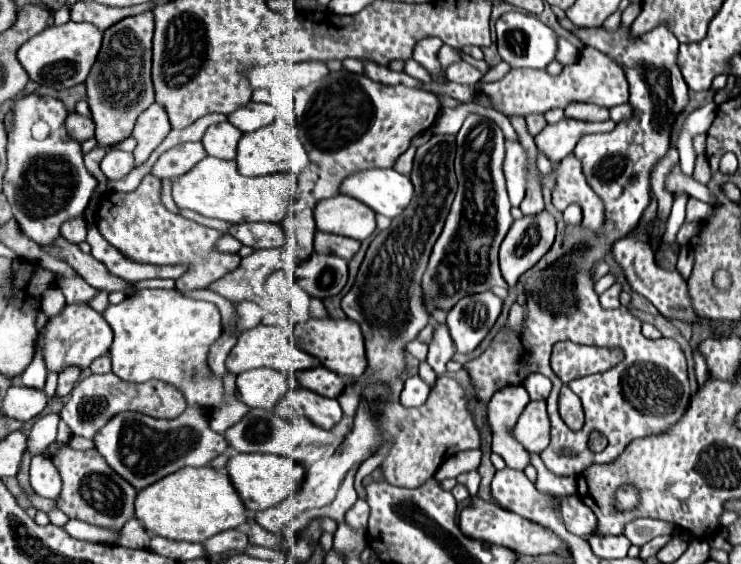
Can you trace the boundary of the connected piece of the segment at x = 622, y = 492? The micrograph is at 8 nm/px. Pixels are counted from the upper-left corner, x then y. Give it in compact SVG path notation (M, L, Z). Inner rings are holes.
M624 485L616 492L616 508L620 508L620 510L622 508L630 510L630 508L634 508L636 504L639 504L639 501L639 492L634 486Z

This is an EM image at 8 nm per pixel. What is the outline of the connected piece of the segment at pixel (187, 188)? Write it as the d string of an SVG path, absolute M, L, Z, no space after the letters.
M206 156L190 172L172 182L172 198L178 208L198 212L206 218L218 218L230 224L282 222L290 210L294 194L296 194L294 174L282 172L248 178L238 174L234 160L220 160L212 156Z

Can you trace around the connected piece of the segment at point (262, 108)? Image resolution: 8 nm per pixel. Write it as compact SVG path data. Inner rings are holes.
M250 102L244 108L238 108L236 112L228 114L228 122L234 124L240 132L252 132L262 126L268 126L274 122L274 118L276 118L276 108L258 102Z

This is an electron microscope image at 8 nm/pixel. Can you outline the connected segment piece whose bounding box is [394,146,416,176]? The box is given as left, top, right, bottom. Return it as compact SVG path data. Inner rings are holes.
M408 148L398 160L396 160L396 164L394 164L394 170L396 172L400 172L400 174L404 174L404 176L410 176L410 170L412 170L412 160L414 160L414 152L416 152L416 148Z

